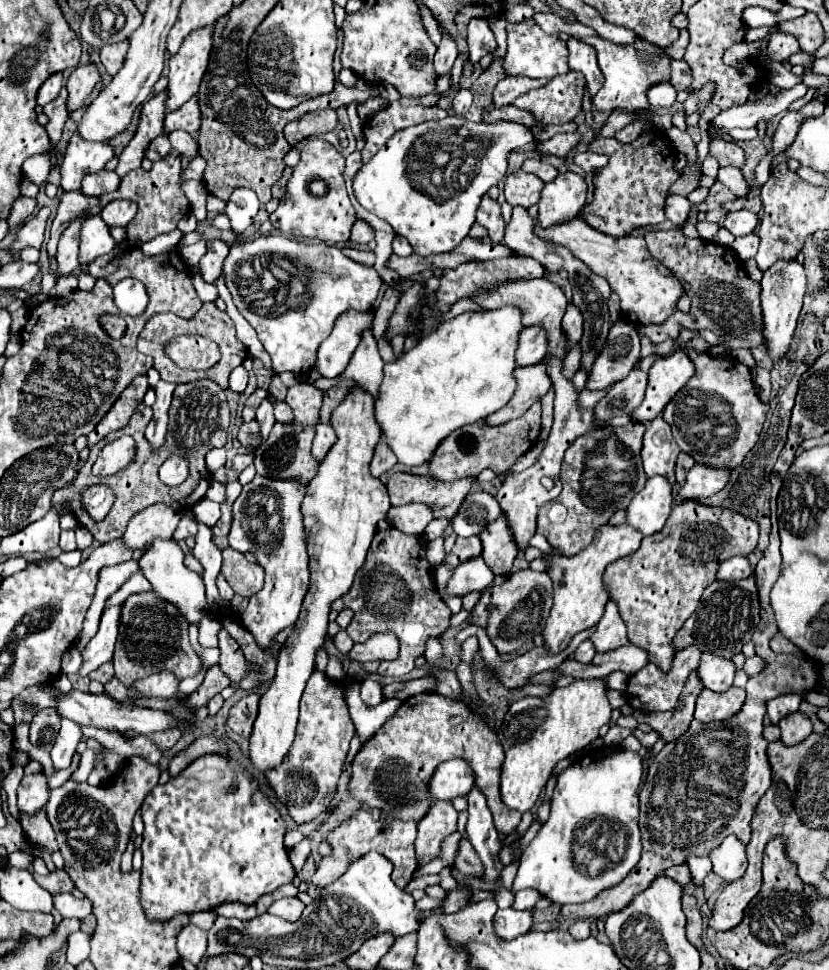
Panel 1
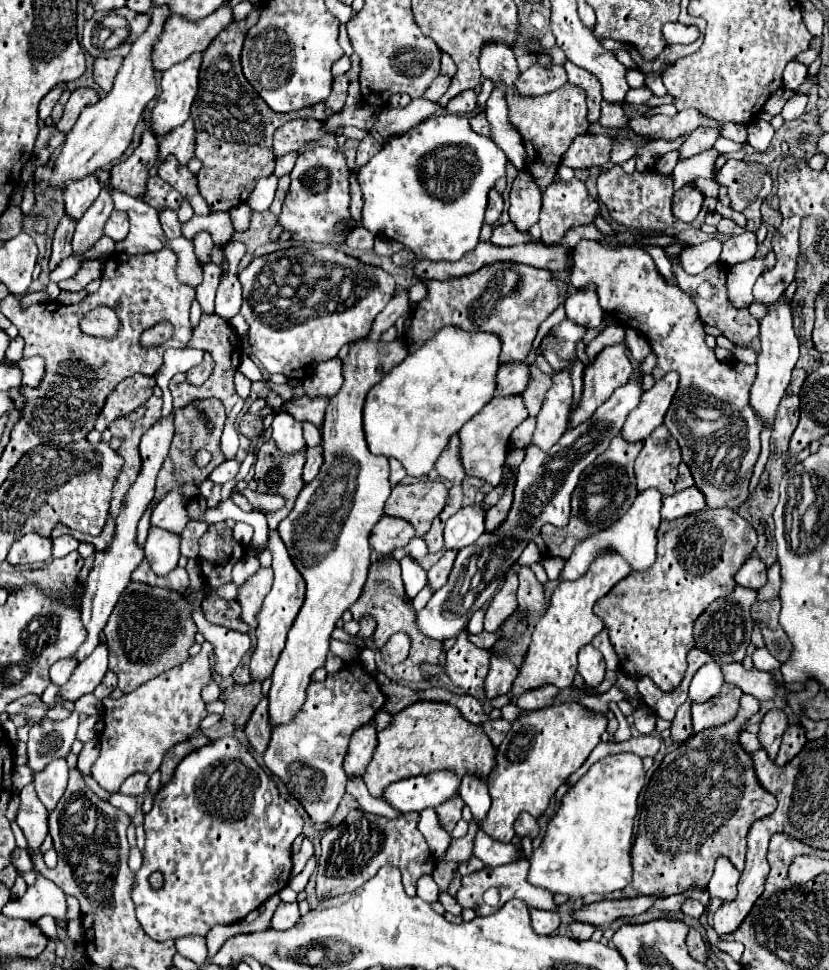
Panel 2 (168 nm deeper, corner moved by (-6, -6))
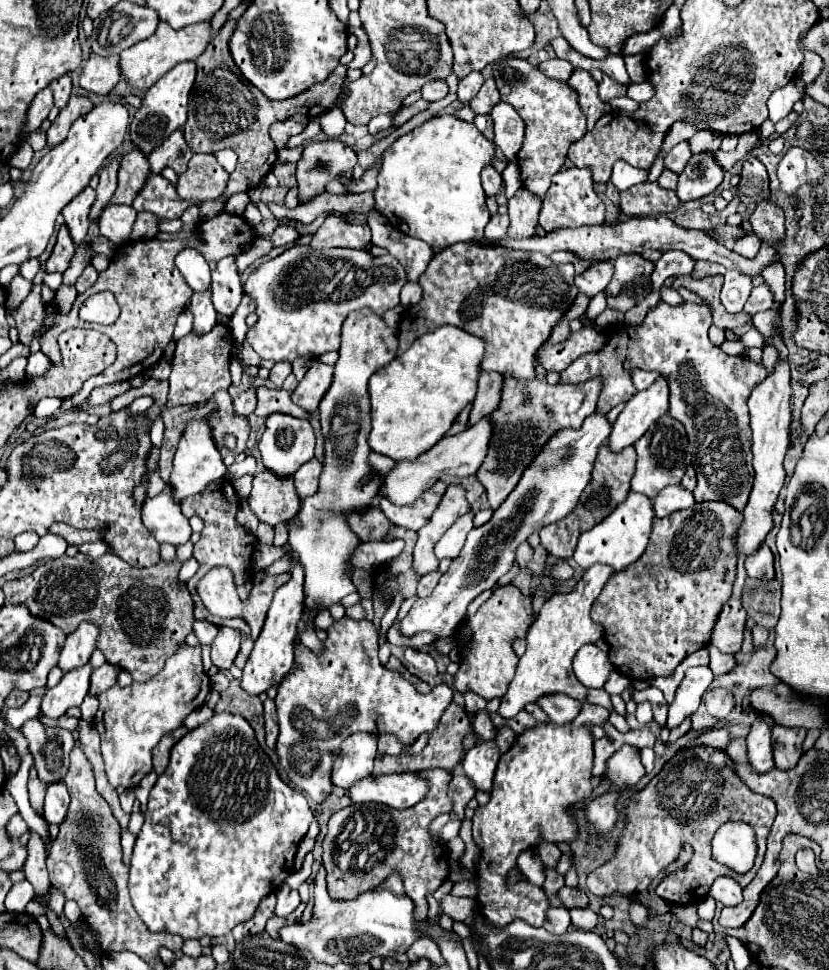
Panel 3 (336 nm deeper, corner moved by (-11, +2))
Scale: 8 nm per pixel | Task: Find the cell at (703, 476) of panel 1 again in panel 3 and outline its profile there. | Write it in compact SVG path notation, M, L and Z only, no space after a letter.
M669 485L661 491L661 495L657 495L657 499L653 499L653 509L657 517L667 517L679 509L689 509L693 505L693 493L683 489L681 485Z

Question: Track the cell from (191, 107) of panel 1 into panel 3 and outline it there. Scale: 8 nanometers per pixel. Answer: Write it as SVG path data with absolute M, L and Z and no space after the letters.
M177 129L163 141L161 147L151 151L149 163L151 163L153 173L161 173L163 167L173 167L175 173L183 173L191 157L193 157L193 151L189 151L183 131Z

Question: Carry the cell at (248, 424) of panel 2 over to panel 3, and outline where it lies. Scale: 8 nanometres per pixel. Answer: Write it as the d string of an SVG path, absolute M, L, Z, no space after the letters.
M249 389L249 391L245 391L243 395L239 395L235 401L235 411L237 411L237 415L251 415L251 413L255 413L255 405L257 405L257 401L255 401L255 389Z

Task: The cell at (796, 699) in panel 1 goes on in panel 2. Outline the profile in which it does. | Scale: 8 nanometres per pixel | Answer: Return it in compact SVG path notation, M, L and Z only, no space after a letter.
M772 709L764 715L762 723L760 723L760 731L758 731L758 741L762 745L762 749L768 753L768 759L774 759L780 747L780 739L784 729L788 727L786 715L780 709Z

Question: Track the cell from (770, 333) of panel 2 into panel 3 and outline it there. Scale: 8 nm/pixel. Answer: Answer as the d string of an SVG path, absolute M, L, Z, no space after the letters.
M777 359L773 371L767 375L765 381L757 383L757 389L751 391L751 397L747 401L749 413L751 413L751 429L753 429L753 469L755 469L755 483L753 491L749 495L749 503L743 511L743 525L737 535L737 551L751 555L765 539L769 529L773 527L771 509L775 505L775 499L781 491L781 485L785 481L785 469L783 469L783 457L789 443L789 423L791 423L791 409L789 409L789 395L791 395L791 371L789 371L789 359Z

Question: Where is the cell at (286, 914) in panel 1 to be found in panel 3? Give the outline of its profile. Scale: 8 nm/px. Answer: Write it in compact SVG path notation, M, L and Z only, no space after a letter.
M283 883L283 885L275 891L275 895L277 895L277 907L275 907L275 915L277 915L277 917L287 917L287 915L291 915L291 913L297 909L297 905L301 903L299 893L297 893L295 889L291 889L287 883Z

